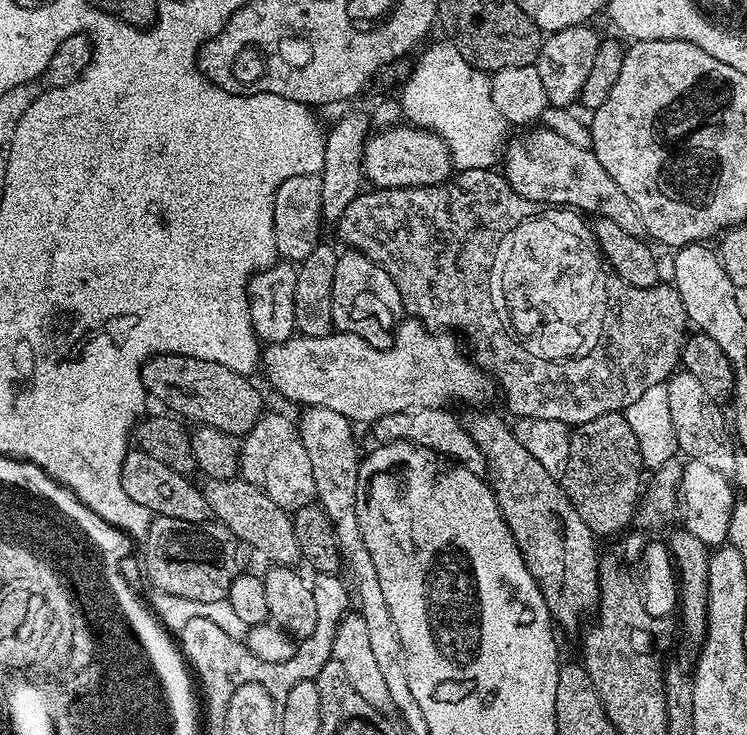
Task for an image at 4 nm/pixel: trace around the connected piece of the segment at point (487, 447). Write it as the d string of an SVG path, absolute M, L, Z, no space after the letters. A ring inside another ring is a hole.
M468 410L463 413L462 423L464 429L470 434L470 438L474 438L474 442L482 450L484 455L484 463L486 465L486 476L490 481L492 493L496 495L498 506L502 510L502 518L506 522L506 526L510 530L510 534L514 538L514 542L518 546L518 550L522 554L522 558L526 562L526 570L530 570L530 574L534 578L534 582L538 586L538 590L542 594L542 598L548 607L548 613L553 618L557 625L560 624L564 628L576 628L580 623L583 625L595 613L596 609L600 606L600 561L602 559L601 553L596 553L596 543L598 537L596 533L590 530L590 526L586 526L586 522L582 522L582 514L578 514L578 510L574 510L574 506L570 502L570 498L564 493L564 485L555 476L551 476L548 471L539 464L538 461L531 456L522 446L522 442L518 442L518 438L514 438L512 433L512 424L509 421L504 421L502 417L495 416L492 412L476 412L480 410Z

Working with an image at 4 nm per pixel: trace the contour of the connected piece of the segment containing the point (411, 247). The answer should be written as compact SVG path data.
M479 168L478 170L457 171L455 175L443 184L426 186L425 188L372 188L361 191L359 196L346 206L346 210L335 221L334 228L340 235L340 240L349 249L368 256L390 278L394 278L394 286L398 286L398 294L402 298L404 312L411 319L420 321L426 328L433 330L456 330L461 328L470 339L476 340L480 336L480 312L484 312L484 320L490 327L496 328L501 324L512 331L512 344L508 340L496 340L492 348L480 348L474 355L475 363L504 391L504 404L513 412L516 418L550 418L569 426L585 424L590 418L598 418L607 412L624 412L650 386L664 384L680 364L680 351L684 349L686 339L686 319L682 298L671 283L661 282L649 288L630 286L625 280L609 269L600 246L591 227L584 225L585 217L579 211L571 208L550 206L538 210L535 216L524 216L526 202L517 196L508 181L499 171Z

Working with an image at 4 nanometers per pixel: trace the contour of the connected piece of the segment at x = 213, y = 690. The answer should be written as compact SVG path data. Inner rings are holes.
M320 574L315 579L312 588L310 584L310 599L316 625L312 627L312 633L297 643L294 658L286 662L262 662L262 658L258 658L248 649L247 643L230 638L224 627L218 622L210 622L210 618L190 618L180 625L178 648L185 661L194 669L194 676L204 700L212 696L212 704L220 708L224 700L234 698L241 690L251 689L248 687L253 684L256 687L253 689L270 698L272 713L279 717L284 712L286 694L290 694L290 690L298 686L298 682L315 680L322 671L322 666L332 660L334 634L349 611L345 585L339 575Z

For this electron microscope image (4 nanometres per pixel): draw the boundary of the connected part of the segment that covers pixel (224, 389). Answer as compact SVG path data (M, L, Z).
M167 352L146 361L140 370L140 376L144 379L145 393L151 399L153 396L154 399L161 400L169 408L165 408L169 413L185 421L200 420L196 422L216 428L233 438L243 437L244 433L249 432L265 411L259 390L248 381L251 379L218 362L206 362Z

